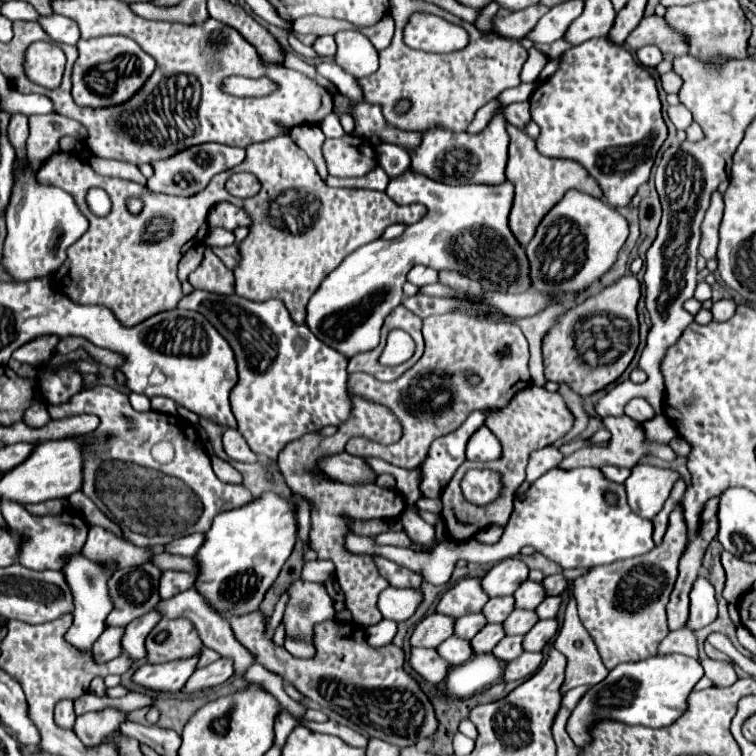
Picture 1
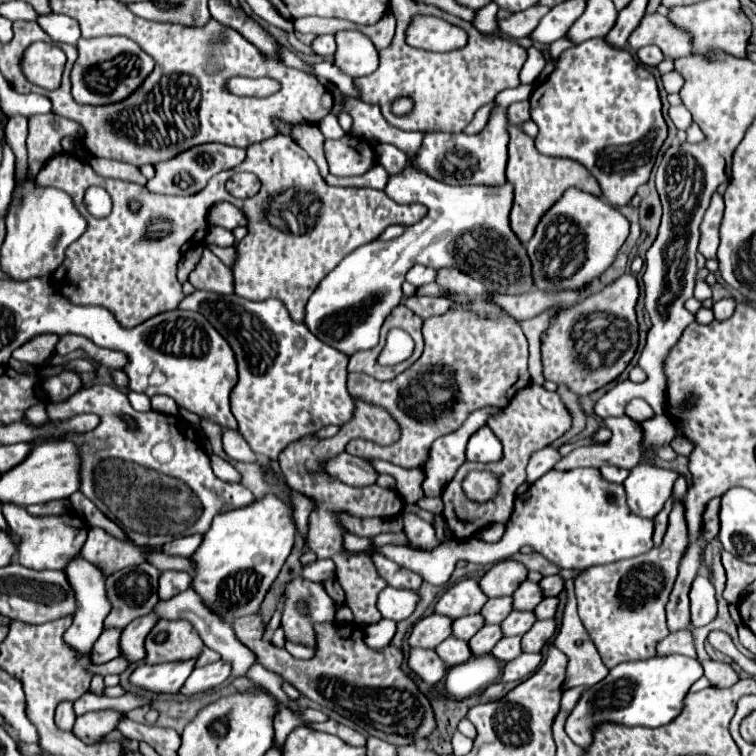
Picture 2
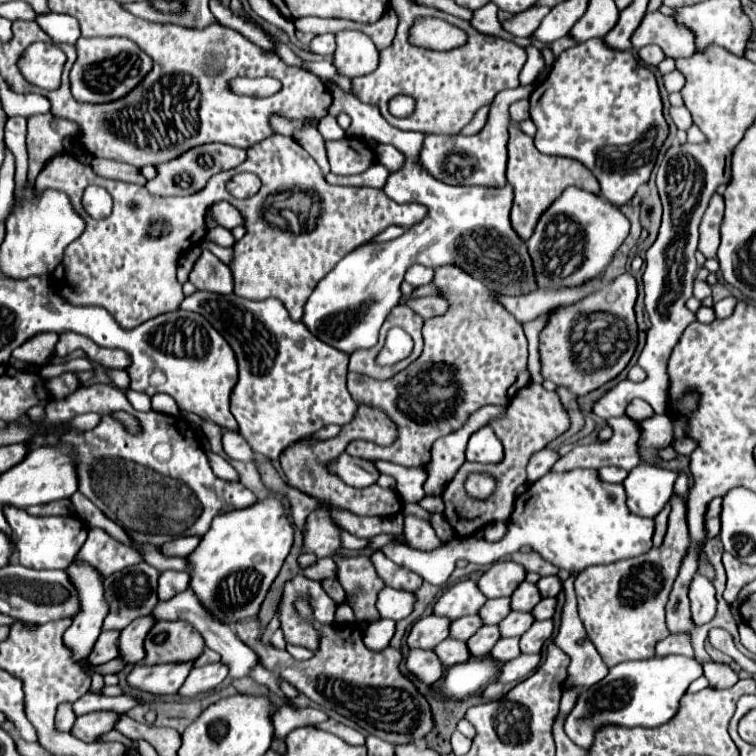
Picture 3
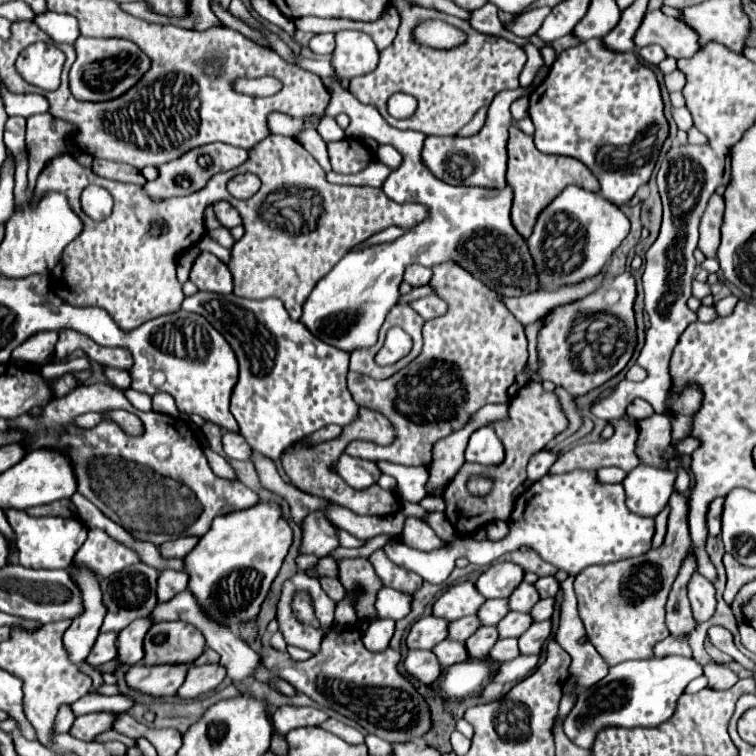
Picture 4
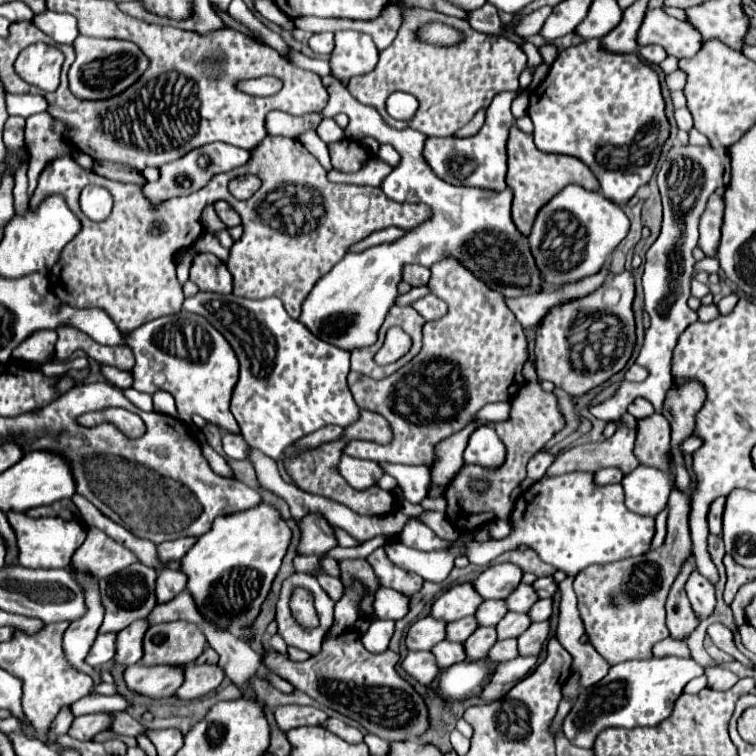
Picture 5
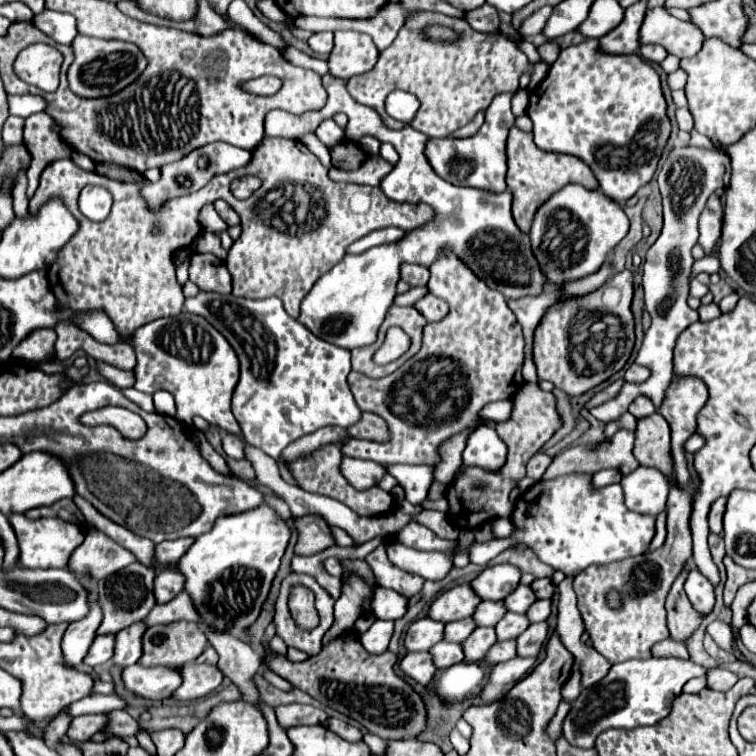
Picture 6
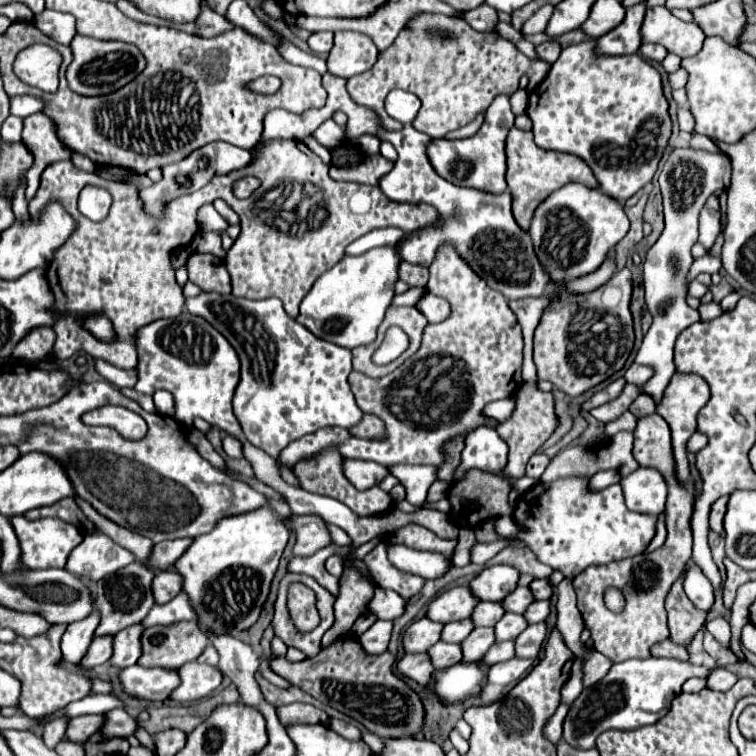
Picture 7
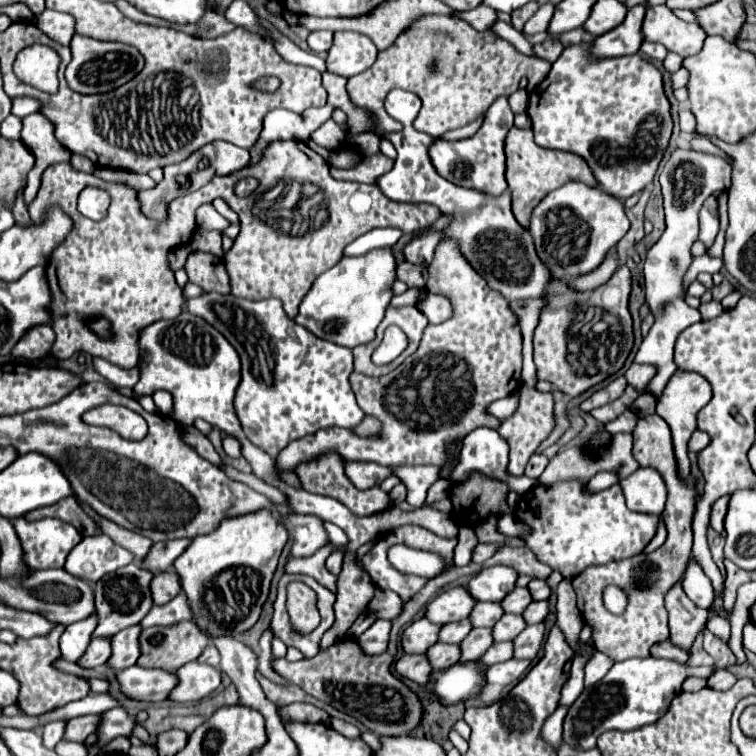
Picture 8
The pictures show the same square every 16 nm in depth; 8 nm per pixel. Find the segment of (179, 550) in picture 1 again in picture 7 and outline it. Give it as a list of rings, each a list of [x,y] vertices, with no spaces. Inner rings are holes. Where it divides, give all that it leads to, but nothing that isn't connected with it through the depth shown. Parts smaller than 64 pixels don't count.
[[[188,538],[156,544],[148,568],[152,568],[154,572],[158,572],[158,570],[172,570],[172,564],[188,550],[190,544],[192,544],[192,540],[188,540]]]

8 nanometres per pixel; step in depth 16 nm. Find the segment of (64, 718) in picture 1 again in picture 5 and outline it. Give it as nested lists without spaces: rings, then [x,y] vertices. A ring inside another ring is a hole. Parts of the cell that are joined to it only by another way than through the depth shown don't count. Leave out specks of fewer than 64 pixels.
[[[62,706],[60,712],[58,712],[58,716],[56,716],[56,720],[54,720],[54,724],[52,724],[52,730],[56,732],[56,736],[66,734],[68,728],[72,726],[72,720],[74,720],[74,716],[72,716],[70,708],[68,706]]]

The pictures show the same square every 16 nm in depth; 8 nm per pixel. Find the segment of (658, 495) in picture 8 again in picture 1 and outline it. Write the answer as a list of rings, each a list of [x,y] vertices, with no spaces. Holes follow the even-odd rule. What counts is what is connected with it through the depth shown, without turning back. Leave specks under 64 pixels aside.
[[[636,464],[626,480],[628,504],[638,516],[652,520],[662,510],[678,478],[680,474],[676,470],[658,468],[652,464]]]

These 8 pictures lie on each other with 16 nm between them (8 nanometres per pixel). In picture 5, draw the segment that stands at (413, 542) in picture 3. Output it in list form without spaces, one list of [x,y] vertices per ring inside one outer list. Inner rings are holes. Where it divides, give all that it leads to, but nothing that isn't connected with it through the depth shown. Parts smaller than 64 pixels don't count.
[[[416,518],[408,520],[404,530],[398,534],[398,538],[402,544],[408,544],[410,548],[416,550],[442,550],[450,546],[450,542],[440,540],[428,526],[424,526],[424,522]]]

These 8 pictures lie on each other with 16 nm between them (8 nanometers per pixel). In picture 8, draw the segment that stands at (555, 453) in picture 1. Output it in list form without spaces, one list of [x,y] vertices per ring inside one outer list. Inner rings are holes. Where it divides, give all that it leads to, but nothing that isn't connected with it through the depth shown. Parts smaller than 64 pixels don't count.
[[[534,454],[534,456],[528,460],[526,476],[528,476],[528,478],[538,480],[538,478],[540,478],[540,474],[544,472],[544,468],[548,466],[548,462],[550,462],[550,460],[548,460],[544,454]]]

